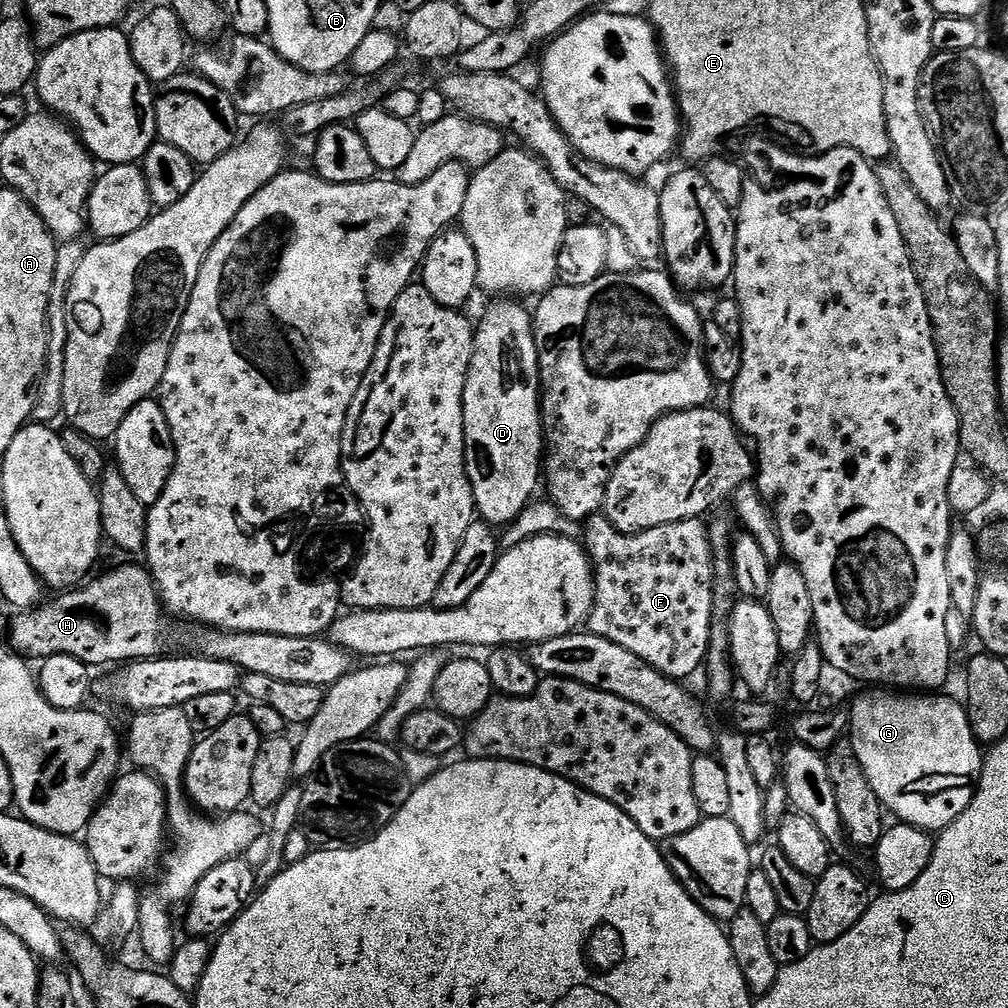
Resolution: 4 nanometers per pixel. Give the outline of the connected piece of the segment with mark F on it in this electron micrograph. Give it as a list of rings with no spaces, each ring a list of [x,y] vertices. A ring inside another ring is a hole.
[[[597,514],[588,517],[586,527],[582,532],[582,543],[588,553],[589,560],[592,561],[592,571],[596,577],[596,601],[592,607],[592,613],[586,621],[587,631],[593,632],[596,636],[606,638],[610,642],[614,642],[618,646],[622,646],[626,650],[630,650],[630,654],[638,654],[638,658],[642,658],[650,666],[654,666],[654,670],[658,670],[663,676],[669,676],[671,680],[687,681],[687,676],[692,676],[696,671],[705,667],[708,659],[708,647],[714,635],[712,629],[712,611],[716,608],[716,591],[718,585],[716,583],[716,562],[712,555],[712,537],[710,535],[709,525],[703,519],[683,520],[682,522],[674,522],[666,526],[658,526],[651,528],[645,532],[631,533],[620,532],[616,527],[608,521],[607,516]]]

